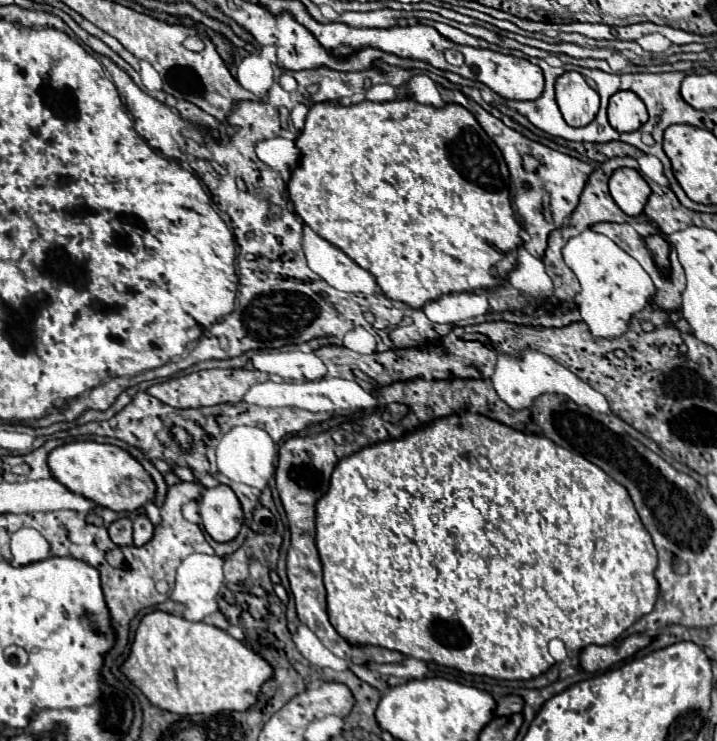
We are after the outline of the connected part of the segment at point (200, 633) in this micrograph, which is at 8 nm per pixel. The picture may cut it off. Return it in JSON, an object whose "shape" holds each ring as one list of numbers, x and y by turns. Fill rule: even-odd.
{"shape":[[151,612,143,616,135,634,135,642,131,646,131,654,121,670,135,686,141,688,141,692,155,706,175,714,215,714,249,710,249,704,257,704,261,686,273,678,273,666,253,648,235,640,225,630,205,622,189,622,183,616,173,616,167,612]]}

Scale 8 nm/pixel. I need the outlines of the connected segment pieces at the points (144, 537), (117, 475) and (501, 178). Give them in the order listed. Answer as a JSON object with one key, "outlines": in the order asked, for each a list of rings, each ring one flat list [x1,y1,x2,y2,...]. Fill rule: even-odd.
{"outlines":[[[139,516,133,522,133,546,145,546,153,538,153,526,147,516]],[[71,442,65,446,55,448,49,454,49,468,51,474,67,486,71,492,81,494,103,508,111,510,139,510,149,500,155,498,155,482,149,472,123,448,113,444,99,444,99,442]],[[393,100,393,102,361,102,355,106,341,106,333,102,313,104,309,108,305,128,295,140,301,150,299,166,291,172,291,180,287,182,289,198,295,206,297,216,321,238,329,240,333,246,343,250,351,260,355,260,361,268,375,276,383,294,391,300,399,300,411,308,423,308,427,302,441,298,443,294,453,292,475,292,475,290,491,290,505,284,509,272,517,266,517,248,523,246,519,236,521,224,515,218,509,198,509,172,503,162,503,156,495,142,485,134,479,122,473,118,469,110,459,104,445,104,443,108,423,106,415,100]]]}

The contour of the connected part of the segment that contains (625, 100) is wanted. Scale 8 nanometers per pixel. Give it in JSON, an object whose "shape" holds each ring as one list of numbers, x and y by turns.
{"shape":[[619,90,609,98,607,120,619,132,633,132,647,122,647,108,631,90]]}

